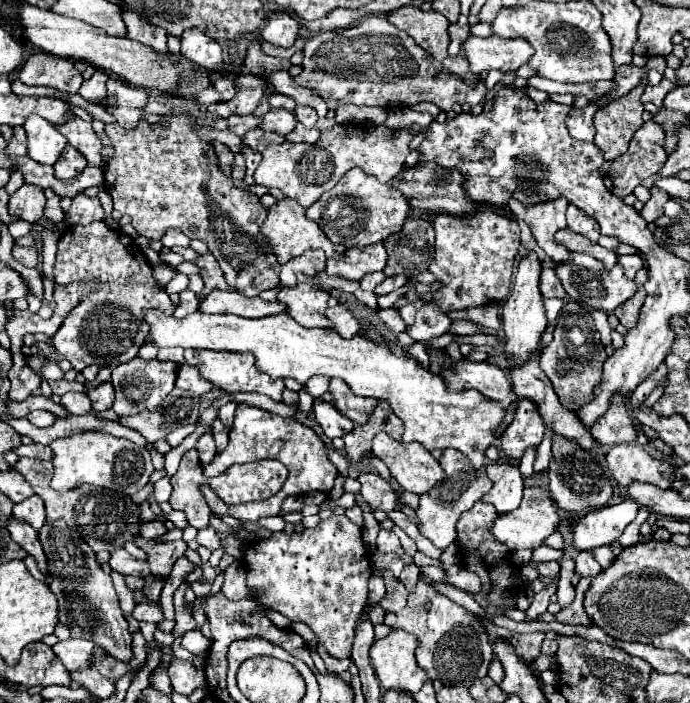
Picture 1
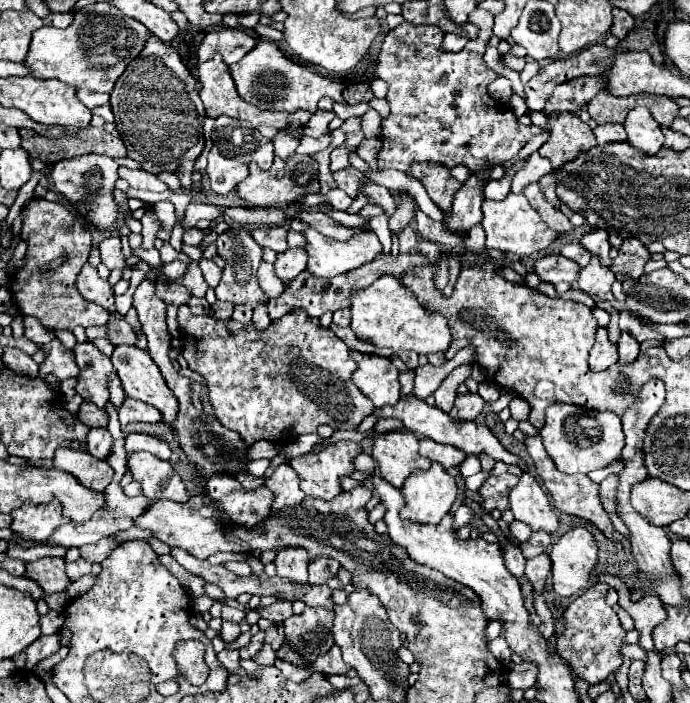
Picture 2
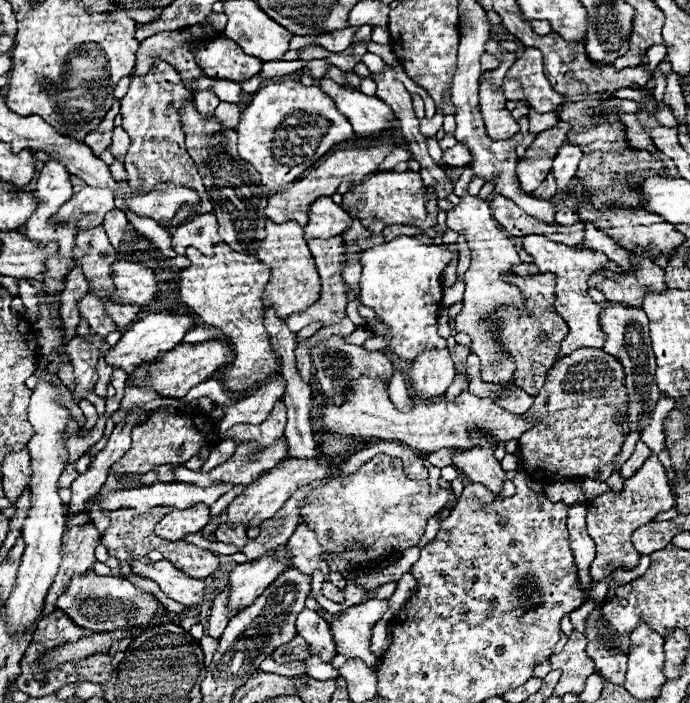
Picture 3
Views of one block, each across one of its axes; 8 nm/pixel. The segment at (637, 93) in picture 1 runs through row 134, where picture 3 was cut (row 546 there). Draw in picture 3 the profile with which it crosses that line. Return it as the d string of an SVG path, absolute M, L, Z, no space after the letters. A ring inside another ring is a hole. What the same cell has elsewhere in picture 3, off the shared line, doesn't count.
M650 456L644 466L626 480L624 490L620 494L614 492L606 492L602 496L598 496L596 500L592 500L588 504L588 516L586 516L586 524L588 524L588 534L592 536L592 540L596 542L596 558L590 566L590 576L594 582L602 580L604 576L610 576L614 572L614 568L636 568L640 554L634 550L630 536L638 526L644 526L646 522L650 522L656 514L666 512L674 508L674 496L670 492L670 482L666 476L664 466L660 464L658 456Z

